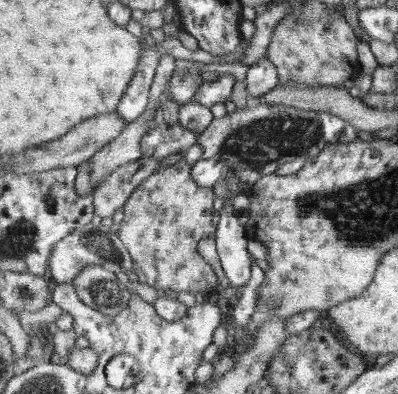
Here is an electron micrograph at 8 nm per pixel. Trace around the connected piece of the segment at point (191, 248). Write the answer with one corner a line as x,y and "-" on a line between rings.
180,159
177,163
162,168
150,179
144,180
127,201
126,218
121,223
118,234
132,256
133,271
140,282
163,291
188,291
199,299
201,293
216,291
220,281
214,267
204,261
198,245
202,239
210,235
216,236
220,227
221,209
216,209
214,189
202,187
194,181
192,168
192,160

